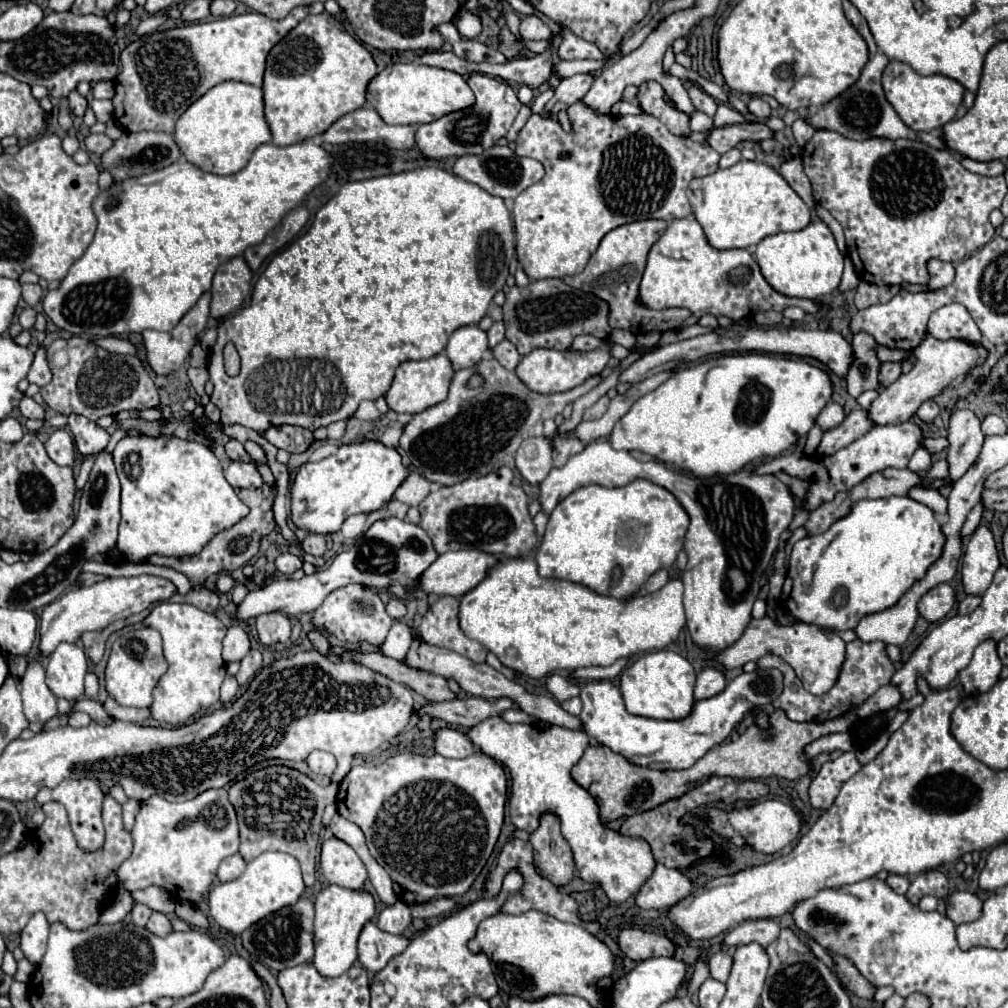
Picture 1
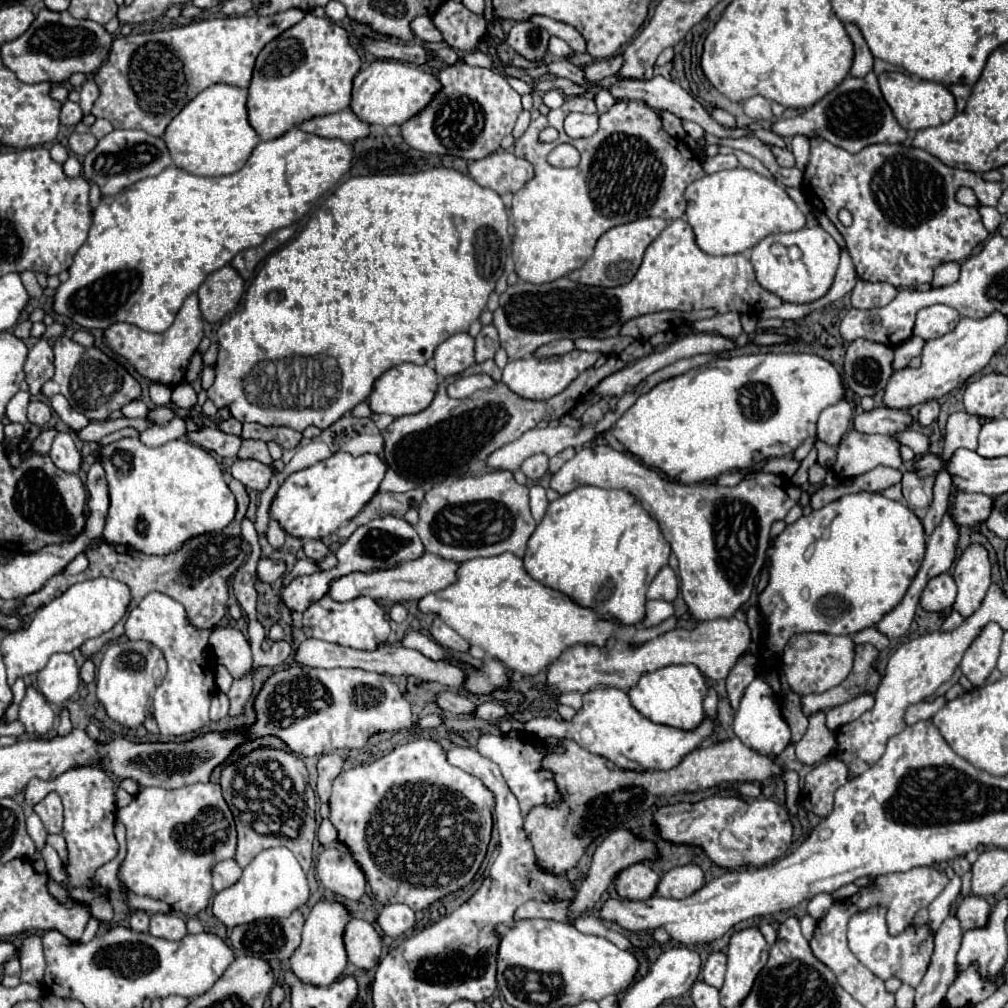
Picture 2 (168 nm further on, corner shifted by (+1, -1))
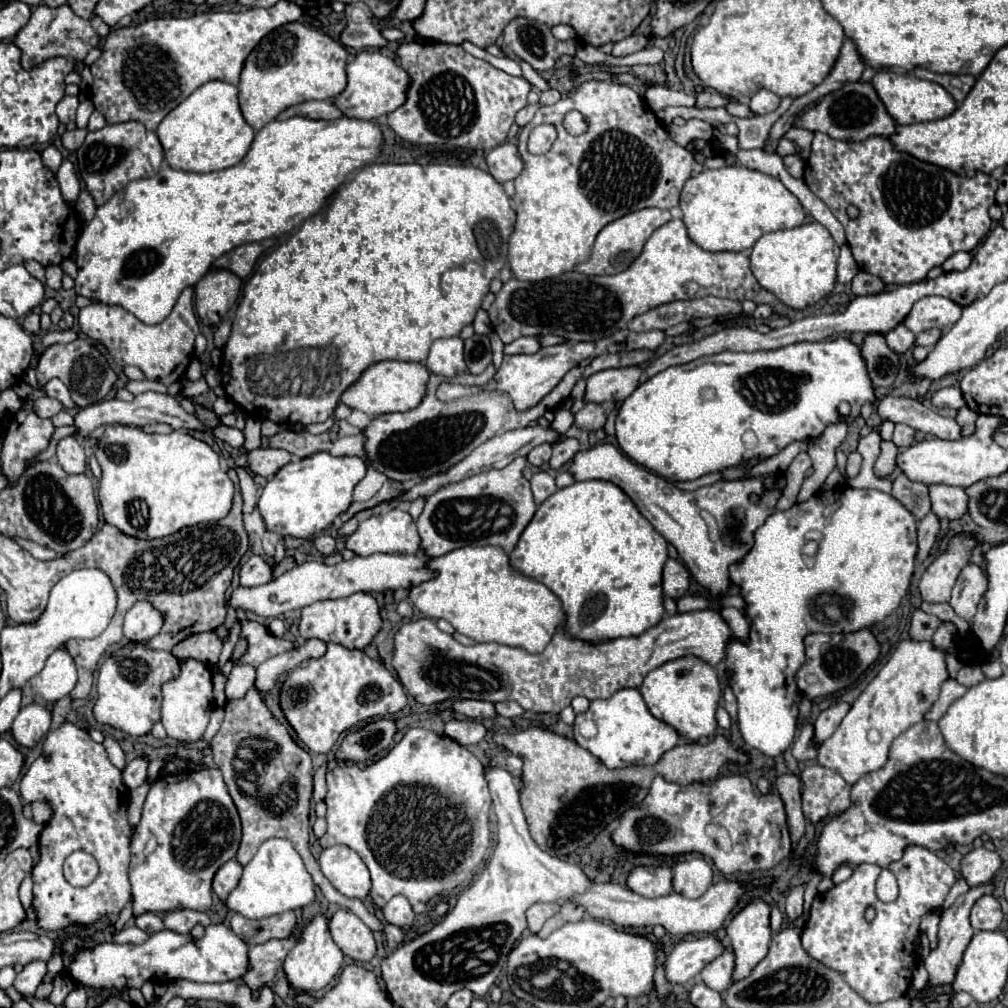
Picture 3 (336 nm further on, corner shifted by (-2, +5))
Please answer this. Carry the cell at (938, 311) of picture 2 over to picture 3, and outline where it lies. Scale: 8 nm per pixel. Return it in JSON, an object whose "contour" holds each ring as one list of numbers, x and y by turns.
{"contour":[[926,296,914,304,910,314,904,320,904,326,914,334,920,334,930,328,946,330,962,316,962,306,942,296]]}

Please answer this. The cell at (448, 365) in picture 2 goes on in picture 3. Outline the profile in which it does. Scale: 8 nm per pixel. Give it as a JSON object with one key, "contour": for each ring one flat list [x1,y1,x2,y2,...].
{"contour":[[460,336,436,340,426,358,426,368,434,374,442,374,448,378,464,372,464,340]]}

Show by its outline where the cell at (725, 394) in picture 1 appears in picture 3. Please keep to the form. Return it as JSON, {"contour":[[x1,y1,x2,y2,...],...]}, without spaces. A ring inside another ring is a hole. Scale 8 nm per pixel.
{"contour":[[848,338,798,342,768,352,724,351,672,366,648,382,642,382,620,406,616,416,616,438,622,452,650,472,672,482,696,480,704,474,720,472,758,456,770,458,784,450,790,442,818,438,826,424,838,420,836,406,840,402,848,402,852,406,848,422,854,422,862,404,874,400,866,364,858,346,854,346],[744,432,754,432,758,440,754,448,746,448,742,440]]}

